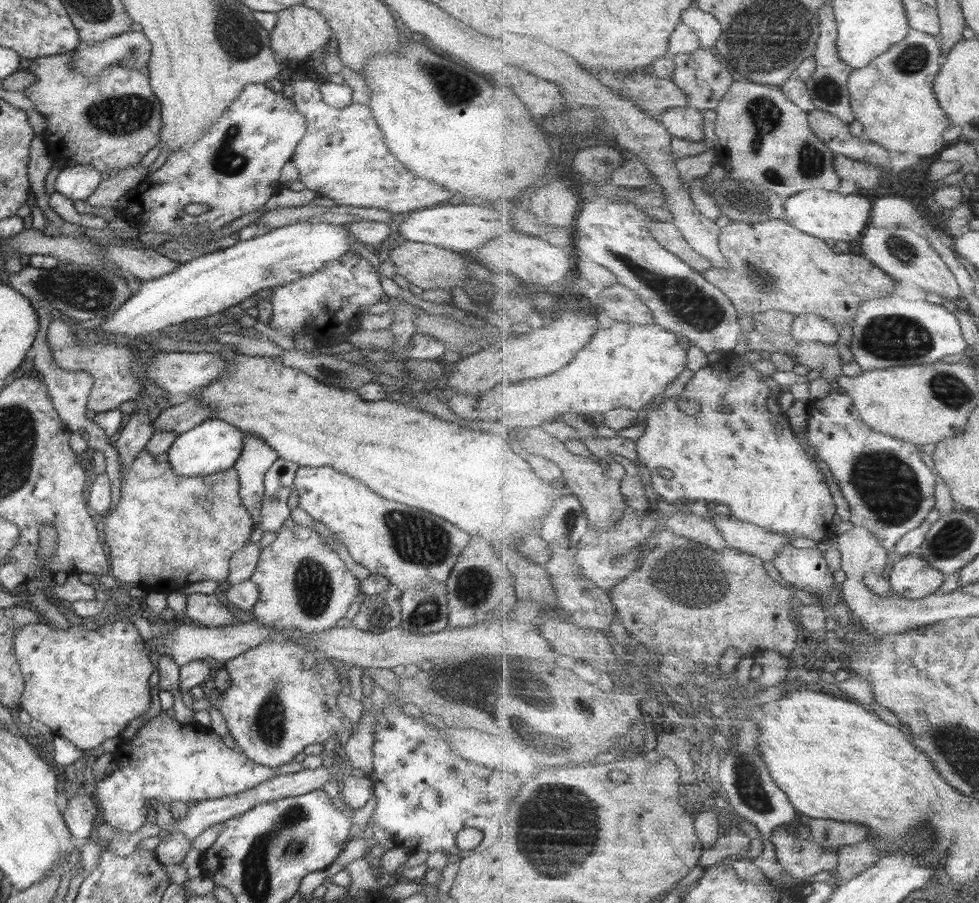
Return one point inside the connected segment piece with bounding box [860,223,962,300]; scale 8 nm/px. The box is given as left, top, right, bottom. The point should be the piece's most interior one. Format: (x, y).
(904, 253)

